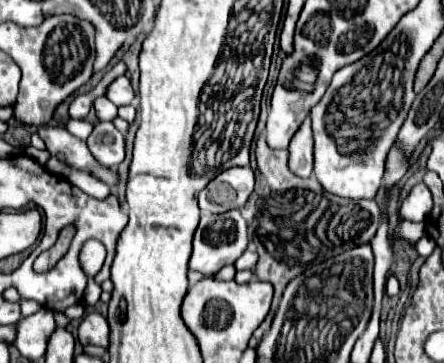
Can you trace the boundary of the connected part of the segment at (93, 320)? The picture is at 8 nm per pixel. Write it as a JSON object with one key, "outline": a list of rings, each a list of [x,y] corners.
{"outline":[[[89,313],[79,325],[79,341],[83,345],[109,345],[109,325],[99,313]]]}

